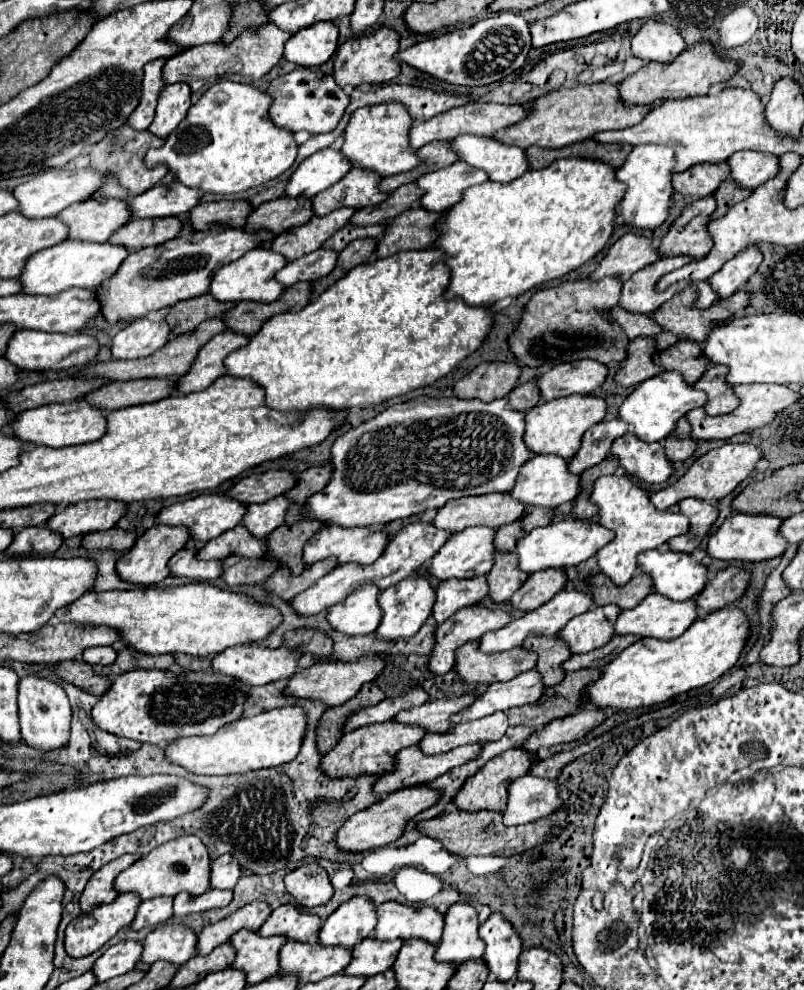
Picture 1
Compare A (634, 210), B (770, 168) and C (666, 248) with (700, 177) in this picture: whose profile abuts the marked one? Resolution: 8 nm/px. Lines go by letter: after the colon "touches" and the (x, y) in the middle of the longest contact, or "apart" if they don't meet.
A: touches (671, 182)
B: touches (728, 167)
C: touches (701, 197)

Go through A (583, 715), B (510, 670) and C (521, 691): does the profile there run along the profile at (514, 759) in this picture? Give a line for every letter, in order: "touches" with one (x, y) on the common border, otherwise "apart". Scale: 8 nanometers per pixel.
A: touches (528, 751)
B: apart
C: apart

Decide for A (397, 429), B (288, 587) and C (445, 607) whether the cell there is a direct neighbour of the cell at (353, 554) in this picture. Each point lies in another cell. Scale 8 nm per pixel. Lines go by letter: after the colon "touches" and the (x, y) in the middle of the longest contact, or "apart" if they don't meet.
A: touches (353, 526)
B: touches (322, 560)
C: apart

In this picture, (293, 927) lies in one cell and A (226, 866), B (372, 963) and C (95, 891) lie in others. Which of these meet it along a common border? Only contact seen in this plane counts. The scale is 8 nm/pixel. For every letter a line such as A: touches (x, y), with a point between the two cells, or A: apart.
A: apart
B: apart
C: apart

